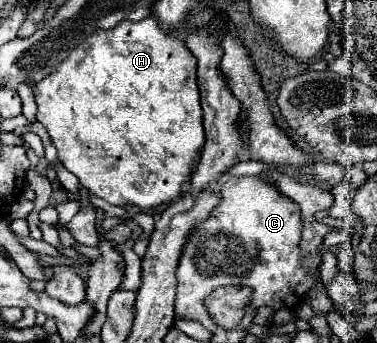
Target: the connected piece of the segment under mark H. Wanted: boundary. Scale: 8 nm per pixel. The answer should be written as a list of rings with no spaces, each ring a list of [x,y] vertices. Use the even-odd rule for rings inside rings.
[[[147,17],[143,21],[121,21],[117,27],[109,31],[97,31],[91,35],[83,45],[75,47],[71,55],[59,65],[55,73],[51,73],[47,79],[37,83],[37,121],[43,123],[47,129],[53,145],[57,147],[59,161],[65,165],[67,171],[71,171],[81,187],[85,187],[89,193],[109,201],[111,205],[137,205],[143,213],[155,213],[157,207],[177,199],[181,195],[181,187],[191,179],[203,143],[205,143],[205,129],[203,129],[203,113],[201,113],[201,101],[199,101],[199,89],[197,89],[197,59],[191,55],[191,51],[185,47],[185,43],[169,31],[163,31],[159,27],[159,21],[155,17]]]

